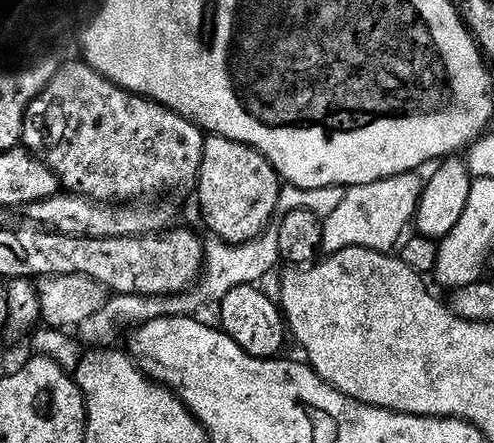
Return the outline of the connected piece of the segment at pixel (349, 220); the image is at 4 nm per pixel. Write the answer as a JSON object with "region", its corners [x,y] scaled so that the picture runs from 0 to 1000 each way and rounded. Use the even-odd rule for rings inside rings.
{"region":[[[844,388],[812,391],[800,400],[787,400],[761,413],[737,413],[735,418],[711,418],[698,429],[694,454],[676,472],[666,474],[668,492],[654,497],[650,567],[660,576],[676,576],[686,564],[700,562],[751,562],[763,571],[796,573],[806,553],[806,542],[822,526],[822,515],[832,515],[846,479],[846,451],[854,447],[858,424],[856,402],[846,402]]]}

